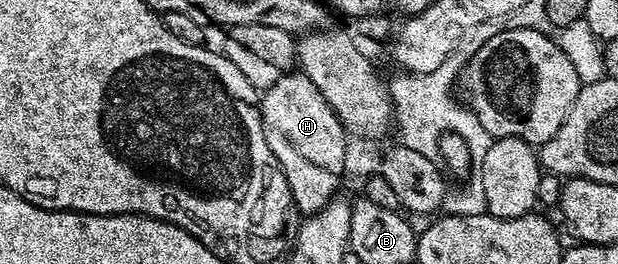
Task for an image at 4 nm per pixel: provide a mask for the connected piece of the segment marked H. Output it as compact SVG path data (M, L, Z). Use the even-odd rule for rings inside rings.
M293 71L267 88L259 100L259 111L264 129L264 141L268 141L268 149L272 149L272 157L280 165L284 177L288 181L288 189L294 198L295 208L303 216L315 215L324 205L339 194L338 185L343 182L344 155L348 132L336 117L335 111L320 94L320 89L308 80L301 71Z

